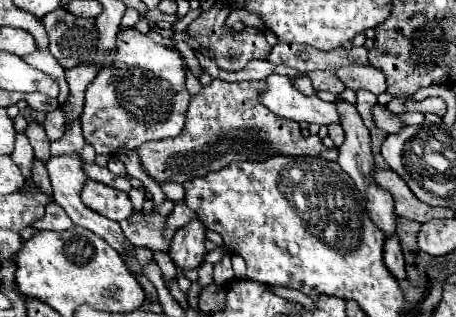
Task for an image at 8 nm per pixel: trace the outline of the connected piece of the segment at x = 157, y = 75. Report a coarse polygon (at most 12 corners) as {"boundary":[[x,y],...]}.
{"boundary":[[127,28],[85,90],[97,154],[179,136],[183,58]]}

